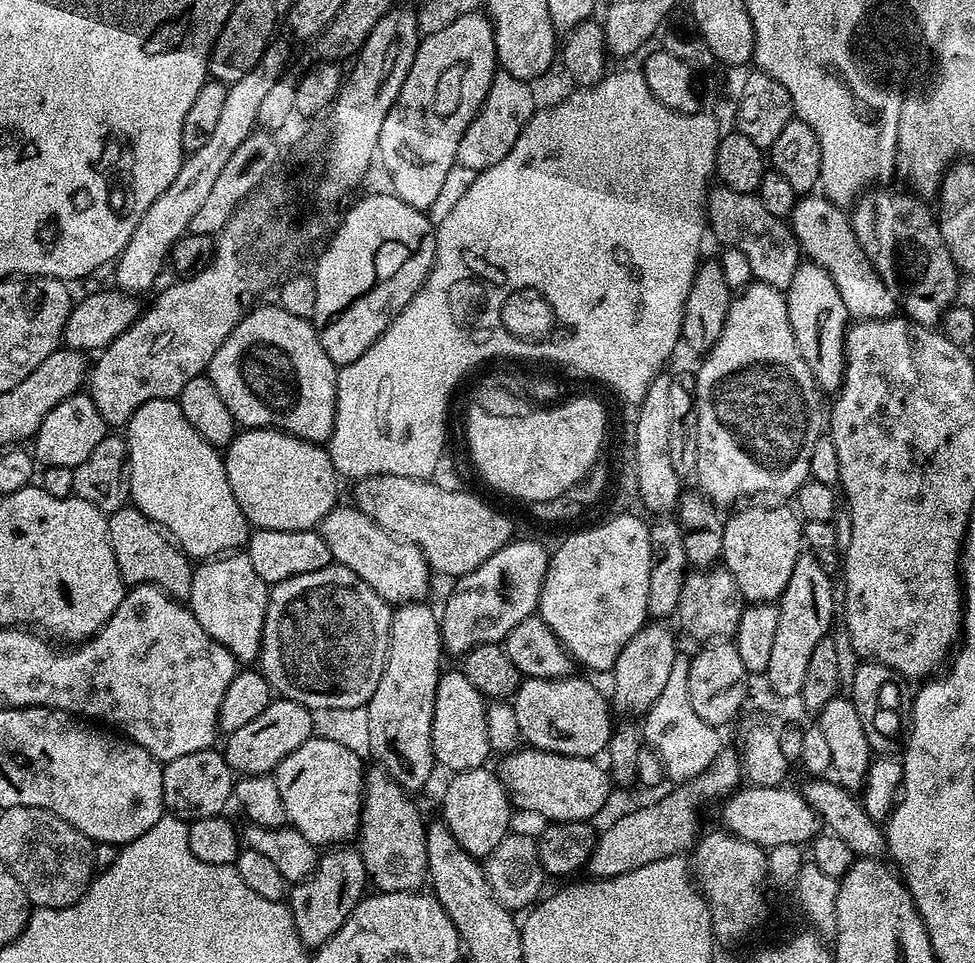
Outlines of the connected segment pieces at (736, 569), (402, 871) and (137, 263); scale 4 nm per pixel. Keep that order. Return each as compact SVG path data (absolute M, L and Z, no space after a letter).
M764 502L745 503L740 506L745 508L737 507L737 512L725 519L720 551L723 567L738 582L738 590L749 605L779 601L802 553L801 517L791 507L783 508L783 503L760 503Z
M372 766L364 773L364 802L360 806L358 829L358 851L368 871L368 879L382 892L418 892L428 879L428 855L426 854L426 820L420 817L411 795L390 778L390 774L379 766Z
M273 39L262 54L262 58L258 58L258 66L254 66L250 74L228 85L226 102L218 118L218 126L206 141L206 146L202 146L202 150L185 155L174 182L170 182L170 186L166 186L166 190L162 190L162 194L154 198L150 210L142 214L142 222L138 222L134 234L130 234L130 242L126 242L126 246L114 261L115 287L119 291L129 294L148 291L151 293L157 287L156 279L164 268L164 262L166 266L172 248L188 232L194 213L204 205L214 182L218 179L218 173L225 168L230 154L234 154L234 150L238 150L238 146L246 142L250 133L257 131L260 118L258 109L262 107L262 102L266 99L267 92L273 88L274 82L278 82L285 75L284 67L288 64L289 41L280 39Z

